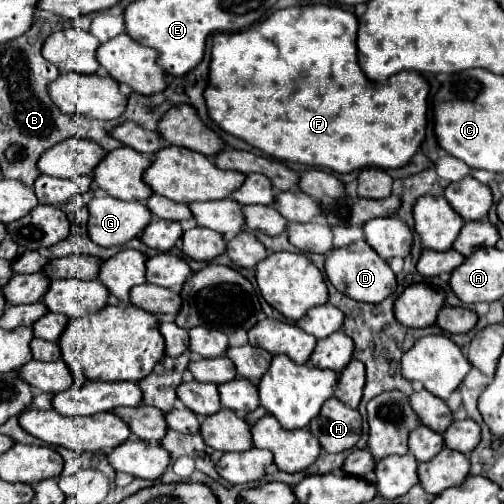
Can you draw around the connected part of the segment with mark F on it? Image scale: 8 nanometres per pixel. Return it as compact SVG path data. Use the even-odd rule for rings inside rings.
M316 4L276 10L270 18L243 30L214 34L208 86L204 90L210 120L226 134L282 162L320 158L300 164L330 168L340 174L370 166L384 170L406 166L426 136L428 82L412 70L380 82L368 80L356 62L356 28L354 14L336 4ZM300 72L306 72L306 78Z

